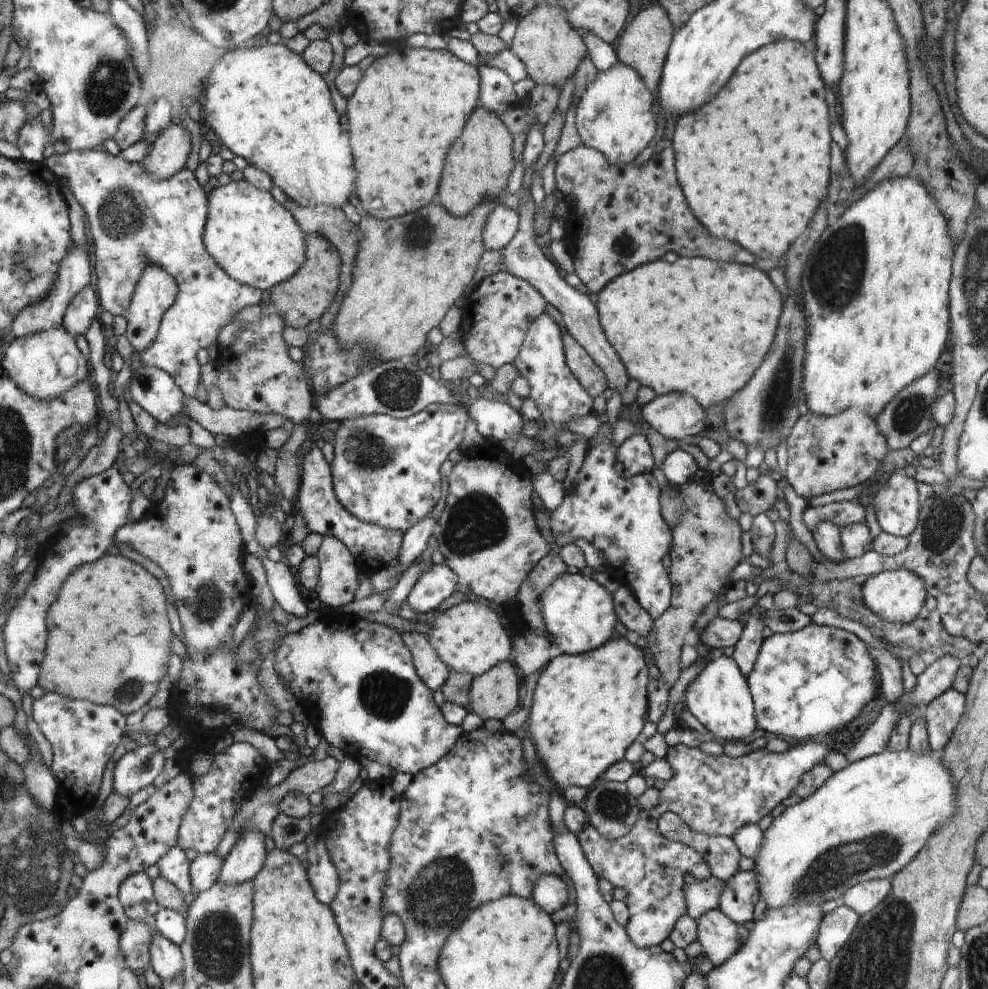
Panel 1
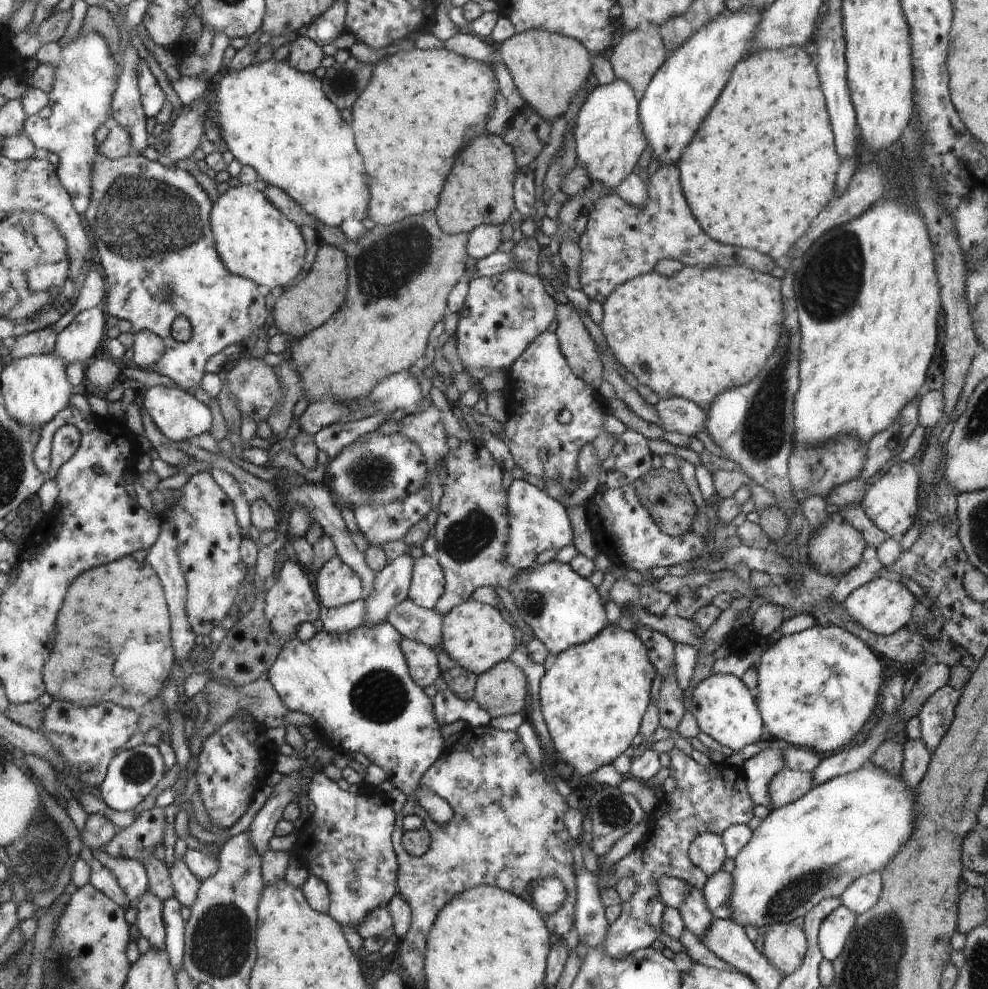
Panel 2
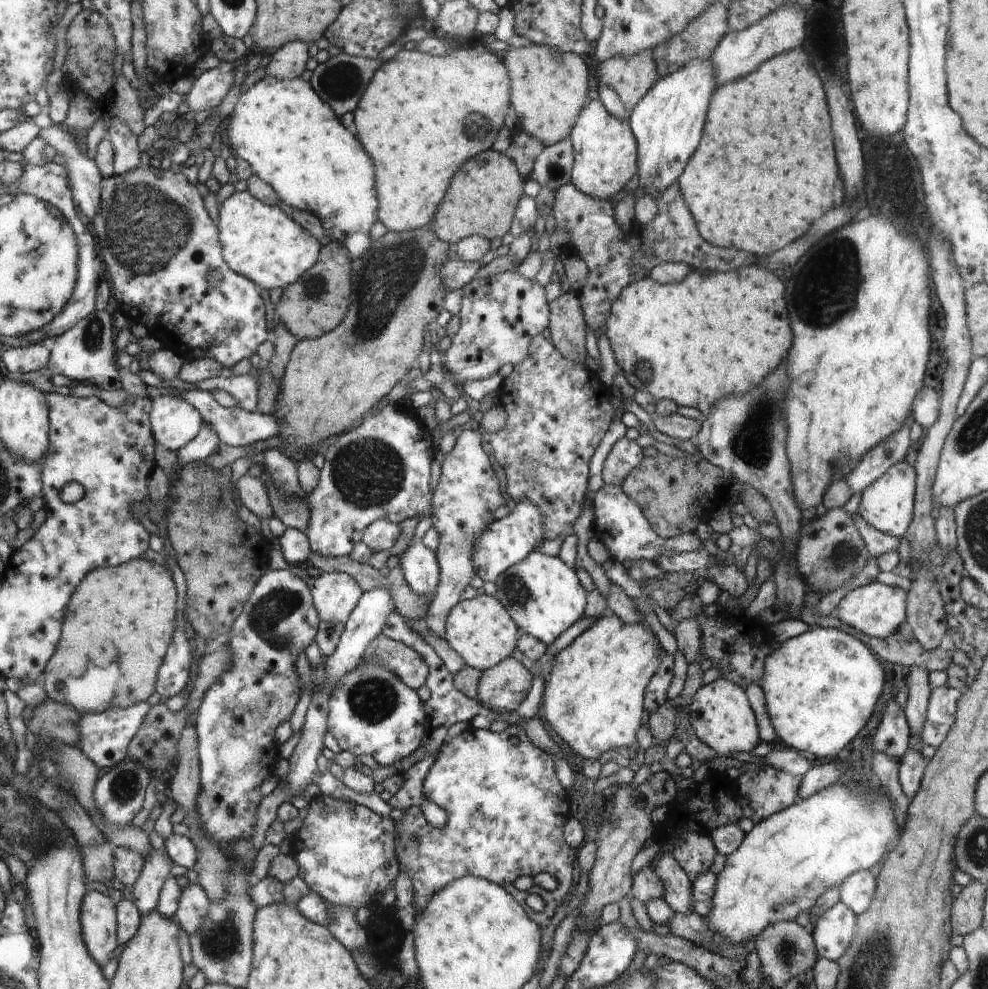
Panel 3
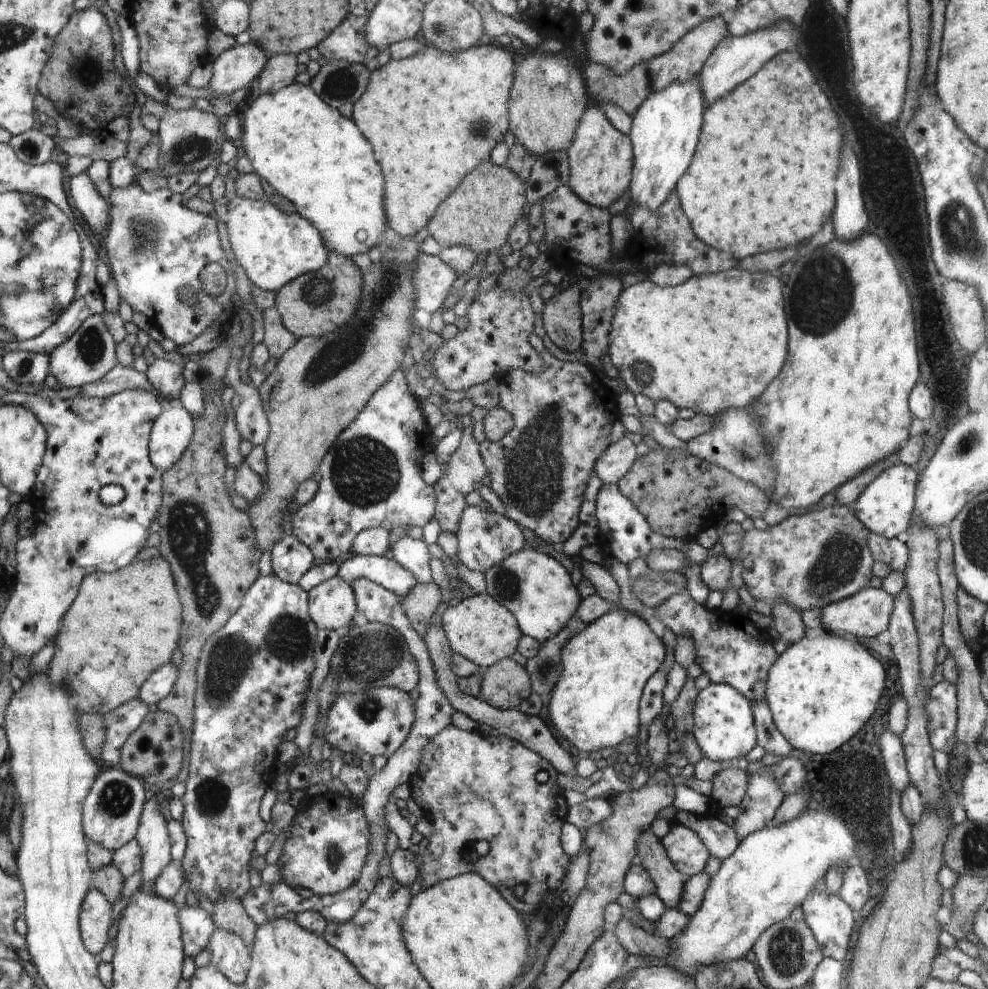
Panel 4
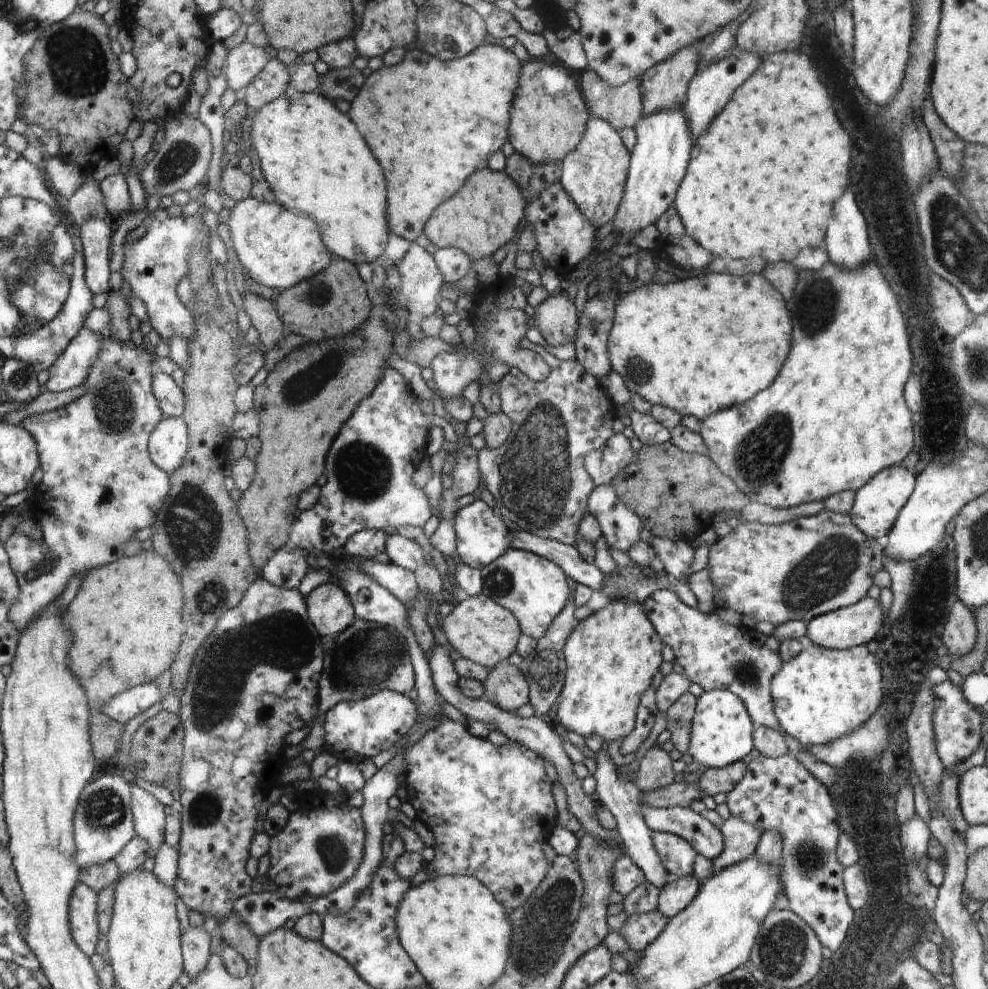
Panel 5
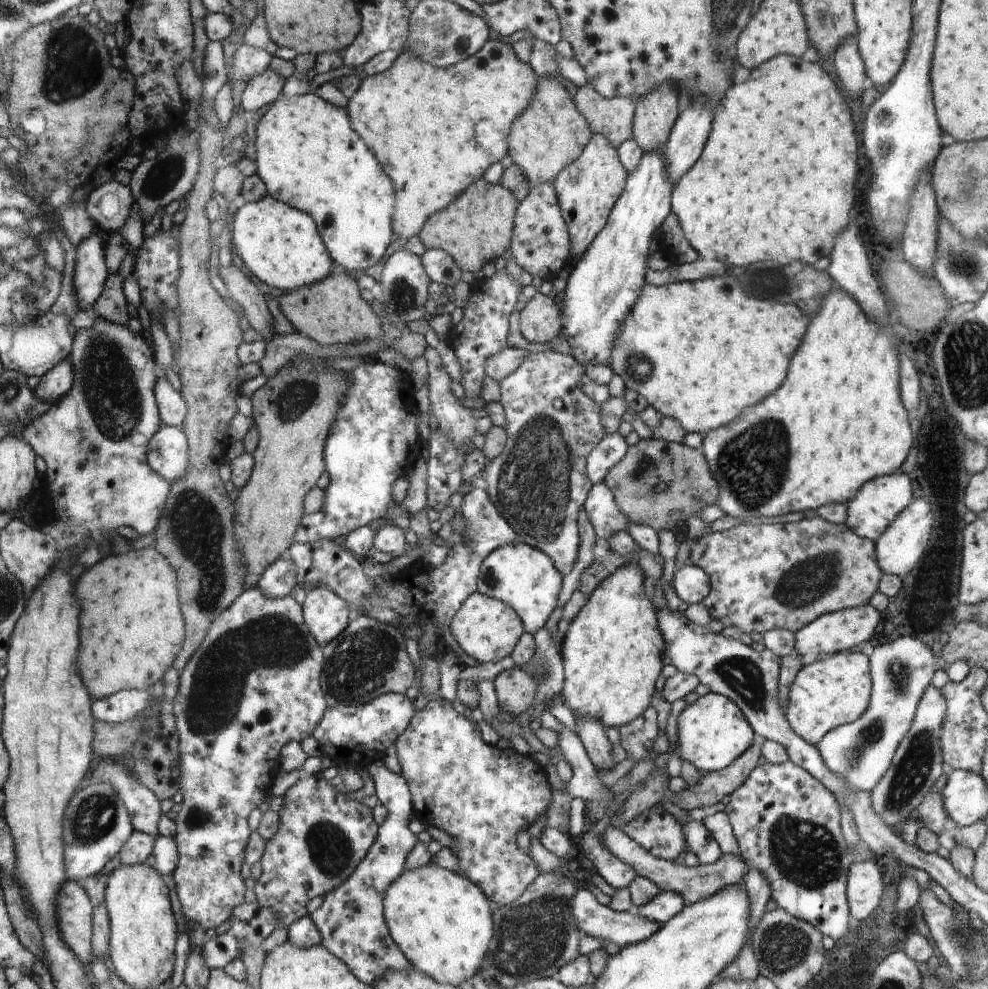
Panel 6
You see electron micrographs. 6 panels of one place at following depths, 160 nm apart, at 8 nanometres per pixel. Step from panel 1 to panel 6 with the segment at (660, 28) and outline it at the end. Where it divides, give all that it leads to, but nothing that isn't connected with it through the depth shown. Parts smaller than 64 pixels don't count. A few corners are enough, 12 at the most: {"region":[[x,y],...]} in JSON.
{"region":[[587,82],[574,102],[615,149],[633,138],[636,106]]}

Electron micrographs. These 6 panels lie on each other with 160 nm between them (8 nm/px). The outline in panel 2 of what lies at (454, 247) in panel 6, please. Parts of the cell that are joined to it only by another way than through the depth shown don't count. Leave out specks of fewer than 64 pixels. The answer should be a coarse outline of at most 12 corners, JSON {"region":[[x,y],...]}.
{"region":[[478,137],[449,174],[443,231],[504,224],[517,163],[504,138]]}

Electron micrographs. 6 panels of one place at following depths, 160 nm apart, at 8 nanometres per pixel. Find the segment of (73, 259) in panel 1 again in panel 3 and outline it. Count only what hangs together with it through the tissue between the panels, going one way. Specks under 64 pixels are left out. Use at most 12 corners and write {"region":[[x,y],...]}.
{"region":[[50,345],[10,348],[3,361],[23,376],[44,372]]}

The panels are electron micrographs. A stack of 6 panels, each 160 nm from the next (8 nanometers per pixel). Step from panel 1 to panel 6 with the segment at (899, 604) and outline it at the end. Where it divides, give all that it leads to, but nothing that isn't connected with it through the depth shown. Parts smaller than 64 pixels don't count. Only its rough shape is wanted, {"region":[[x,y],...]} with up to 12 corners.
{"region":[[856,606],[794,633],[803,665],[870,641],[882,613]]}

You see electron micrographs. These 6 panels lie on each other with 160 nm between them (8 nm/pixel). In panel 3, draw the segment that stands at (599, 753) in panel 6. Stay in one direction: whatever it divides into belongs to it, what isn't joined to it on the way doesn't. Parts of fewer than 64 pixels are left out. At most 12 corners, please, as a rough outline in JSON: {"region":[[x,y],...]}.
{"region":[[672,852],[653,868],[675,913],[693,911],[693,883]]}

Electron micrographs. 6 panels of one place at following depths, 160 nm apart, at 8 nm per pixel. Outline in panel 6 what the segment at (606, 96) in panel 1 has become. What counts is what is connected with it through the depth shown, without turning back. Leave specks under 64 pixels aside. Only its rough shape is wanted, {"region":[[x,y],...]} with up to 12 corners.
{"region":[[593,133],[554,190],[578,258],[625,190],[620,155]]}

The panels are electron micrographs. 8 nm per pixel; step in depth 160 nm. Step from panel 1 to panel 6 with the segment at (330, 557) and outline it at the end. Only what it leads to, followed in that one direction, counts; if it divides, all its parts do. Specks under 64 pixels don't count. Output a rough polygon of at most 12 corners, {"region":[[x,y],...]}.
{"region":[[327,587],[301,605],[310,634],[326,644],[342,635],[353,609]]}

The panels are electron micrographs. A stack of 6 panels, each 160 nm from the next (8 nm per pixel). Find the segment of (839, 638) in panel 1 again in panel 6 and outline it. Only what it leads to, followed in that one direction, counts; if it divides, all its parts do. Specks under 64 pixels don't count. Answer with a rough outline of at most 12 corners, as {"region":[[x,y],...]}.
{"region":[[841,651],[804,665],[785,718],[818,746],[872,700],[869,658]]}

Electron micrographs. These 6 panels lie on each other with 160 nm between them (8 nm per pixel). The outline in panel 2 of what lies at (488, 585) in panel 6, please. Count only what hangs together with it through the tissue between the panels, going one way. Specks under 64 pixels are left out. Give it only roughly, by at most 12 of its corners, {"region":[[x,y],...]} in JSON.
{"region":[[554,559],[507,590],[535,638],[562,653],[607,625],[596,588]]}

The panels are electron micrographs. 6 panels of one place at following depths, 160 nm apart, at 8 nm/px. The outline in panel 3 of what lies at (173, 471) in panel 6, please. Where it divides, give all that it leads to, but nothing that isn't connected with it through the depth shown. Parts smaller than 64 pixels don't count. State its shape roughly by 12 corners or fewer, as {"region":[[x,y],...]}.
{"region":[[174,395],[153,400],[157,442],[186,447],[205,424]]}

